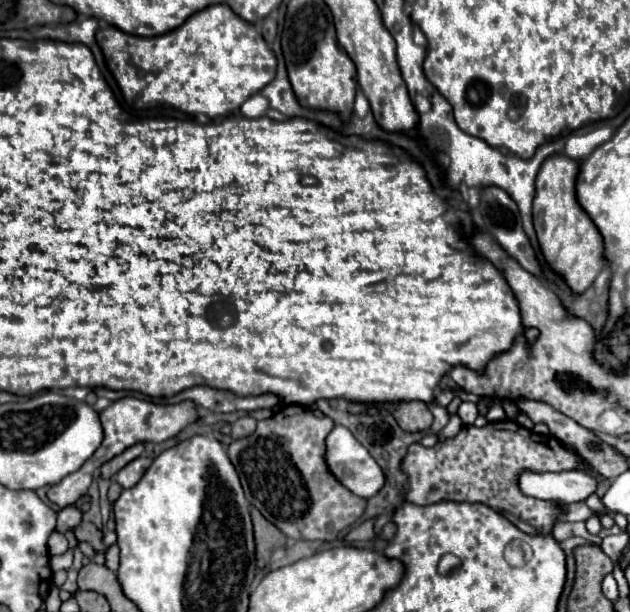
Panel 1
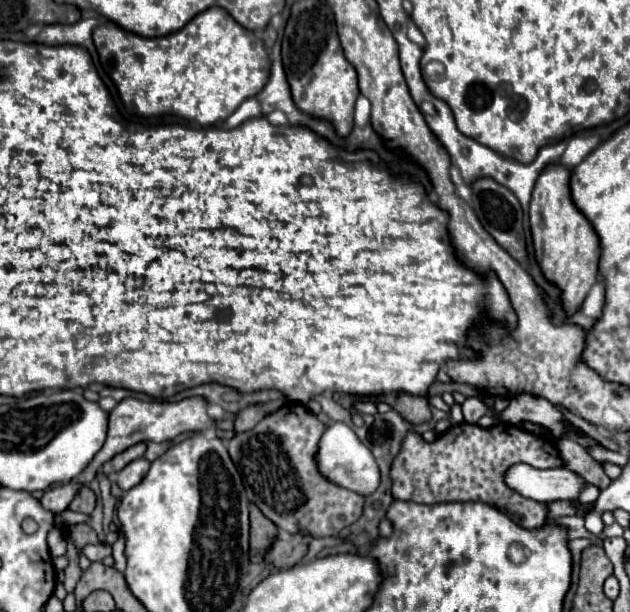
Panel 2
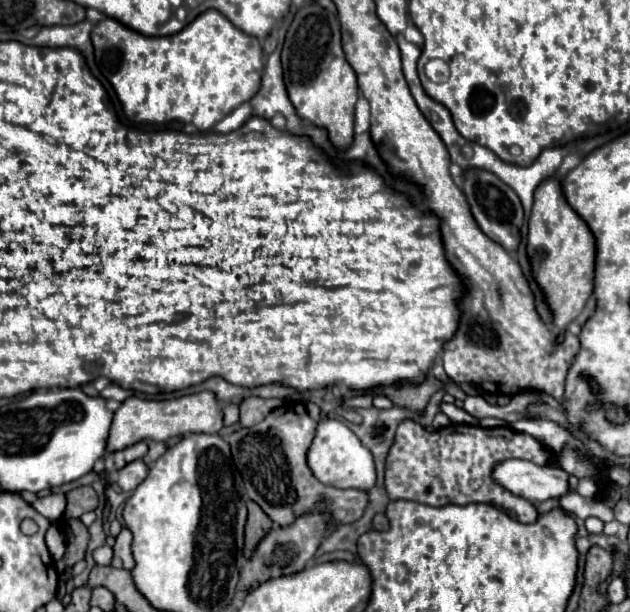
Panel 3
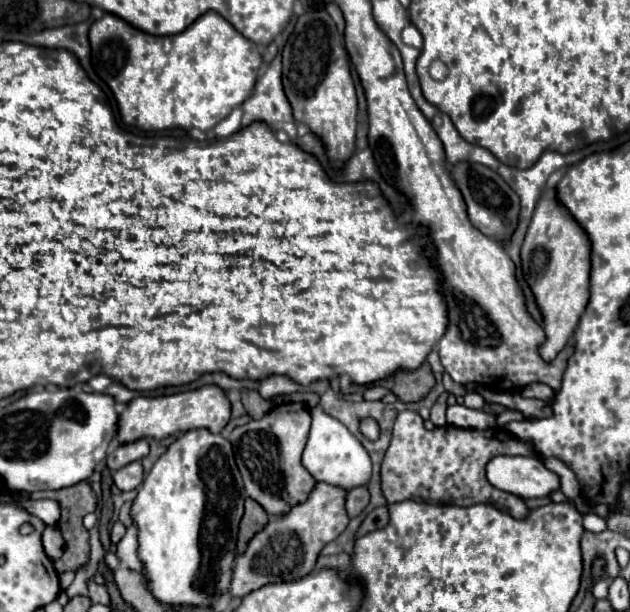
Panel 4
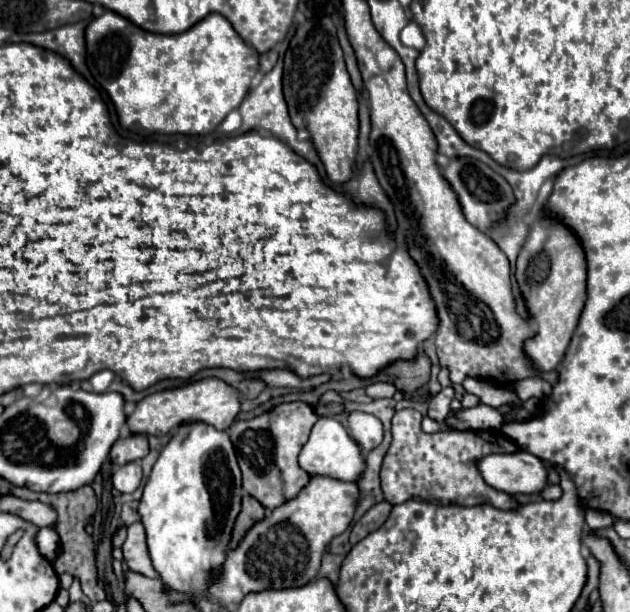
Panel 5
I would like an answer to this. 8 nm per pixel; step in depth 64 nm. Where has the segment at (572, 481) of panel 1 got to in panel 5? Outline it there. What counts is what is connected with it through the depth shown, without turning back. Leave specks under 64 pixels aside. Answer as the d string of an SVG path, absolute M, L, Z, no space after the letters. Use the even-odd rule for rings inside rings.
M524 450L482 456L476 468L486 484L506 494L538 494L548 484L544 462Z

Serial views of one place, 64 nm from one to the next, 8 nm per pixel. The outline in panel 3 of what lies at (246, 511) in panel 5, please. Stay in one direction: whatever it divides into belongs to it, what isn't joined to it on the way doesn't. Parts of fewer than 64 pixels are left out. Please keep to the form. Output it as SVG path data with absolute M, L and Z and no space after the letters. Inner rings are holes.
M248 500L248 520L246 520L246 526L244 526L244 556L250 558L256 542L272 528L272 520L264 514L264 510Z

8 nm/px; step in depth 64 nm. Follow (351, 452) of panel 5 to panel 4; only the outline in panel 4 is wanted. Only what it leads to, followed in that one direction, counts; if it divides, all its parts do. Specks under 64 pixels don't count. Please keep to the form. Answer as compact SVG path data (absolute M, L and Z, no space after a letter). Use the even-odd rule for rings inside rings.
M320 406L312 408L310 412L312 412L312 430L302 454L302 466L320 482L328 482L348 490L364 486L370 480L372 472L370 456L364 450L364 446L358 442L354 434L350 434L350 430L340 420L328 416Z

